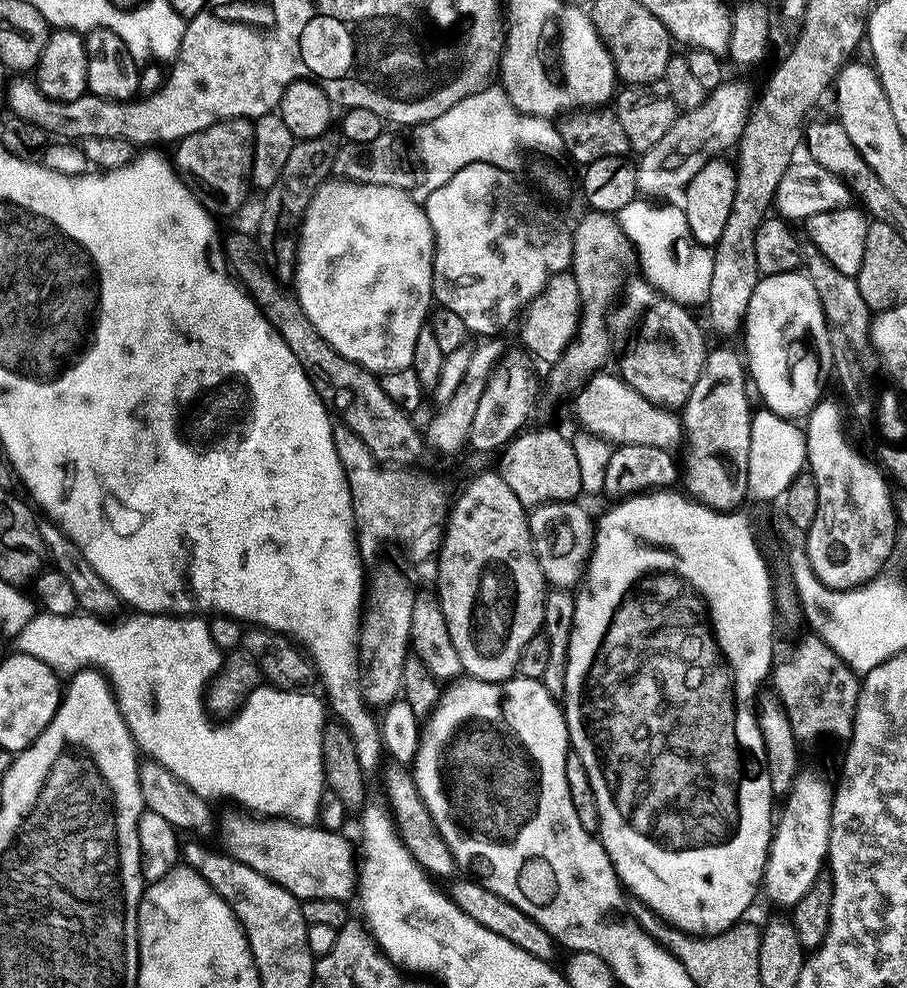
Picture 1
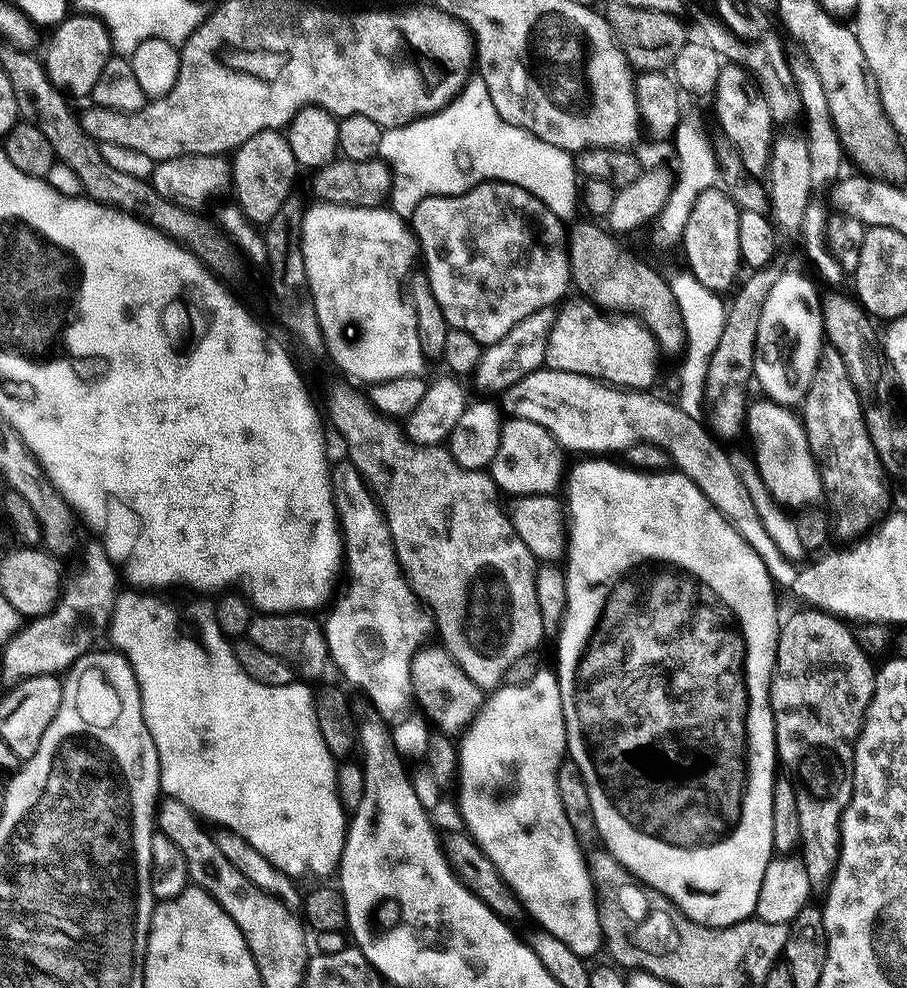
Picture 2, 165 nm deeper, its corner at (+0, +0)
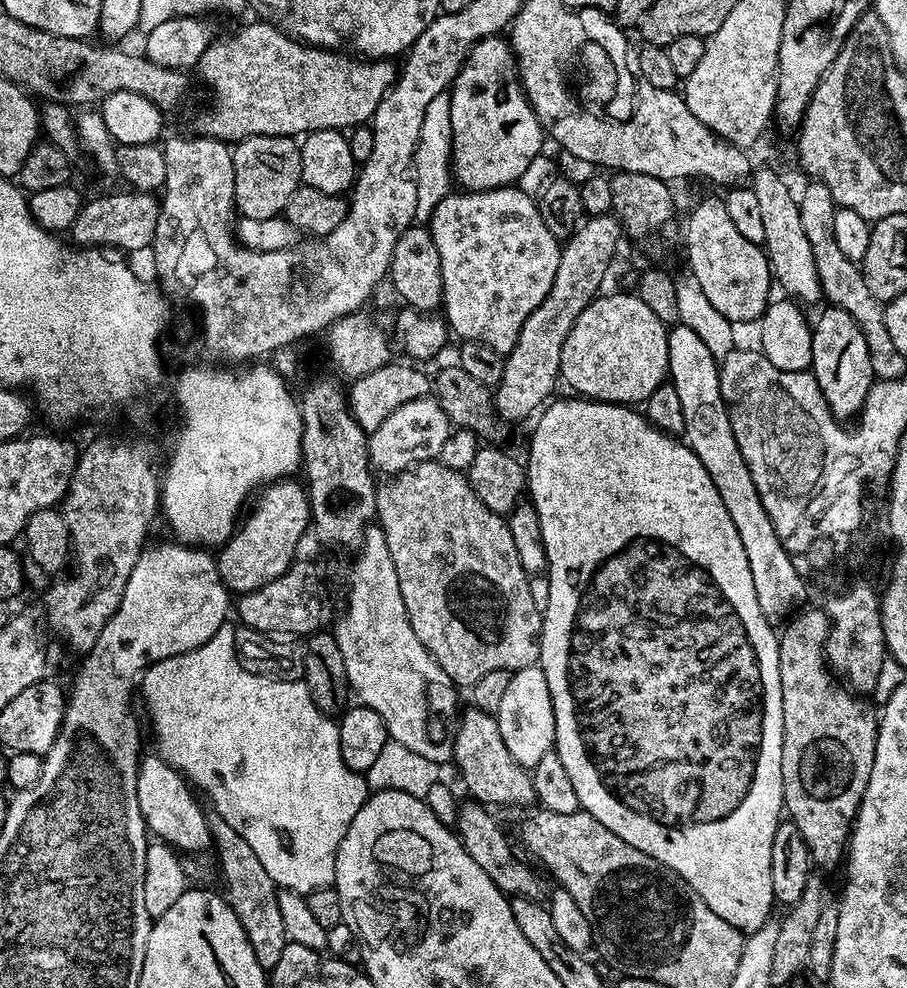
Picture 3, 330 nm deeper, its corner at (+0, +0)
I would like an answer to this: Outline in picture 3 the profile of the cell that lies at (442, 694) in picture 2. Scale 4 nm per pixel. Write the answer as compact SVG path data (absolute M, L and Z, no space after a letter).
M473 708L461 713L455 736L453 763L475 801L486 806L492 804L528 804L536 800L529 769L524 768L506 748L501 727L495 715Z

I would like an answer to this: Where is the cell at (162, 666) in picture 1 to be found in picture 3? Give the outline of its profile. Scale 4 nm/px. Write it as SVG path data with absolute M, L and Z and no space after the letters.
M226 622L223 624L220 629L213 636L210 637L208 641L206 641L202 646L198 646L194 650L190 650L189 652L183 652L182 654L178 654L177 656L171 656L170 658L166 658L165 660L158 661L157 664L149 664L147 668L144 669L142 673L142 688L144 684L144 700L148 703L148 712L152 715L152 728L156 731L156 744L158 747L159 755L164 757L164 760L171 766L171 768L176 769L177 772L180 773L181 776L187 778L201 793L202 791L208 795L207 803L211 805L213 809L215 809L218 814L222 816L230 824L230 826L234 827L235 830L238 830L238 833L242 835L242 837L246 840L247 845L254 850L254 853L258 856L259 861L262 862L263 869L270 874L270 878L276 884L278 889L289 888L291 892L299 892L301 894L307 894L313 892L314 890L318 890L319 888L331 888L336 883L336 855L338 854L338 850L340 849L340 843L342 842L342 838L346 838L346 830L350 826L350 822L354 822L354 814L358 814L358 810L362 810L362 806L367 802L370 795L370 787L365 780L365 777L361 775L359 772L355 772L354 770L350 770L347 766L342 762L342 750L338 746L338 730L336 729L337 721L333 719L333 717L325 716L321 713L318 708L315 706L314 702L311 701L310 690L307 688L304 682L301 682L299 679L295 680L274 680L270 676L261 676L258 672L253 672L251 668L240 663L240 658L236 654L236 628L231 625L231 623Z

